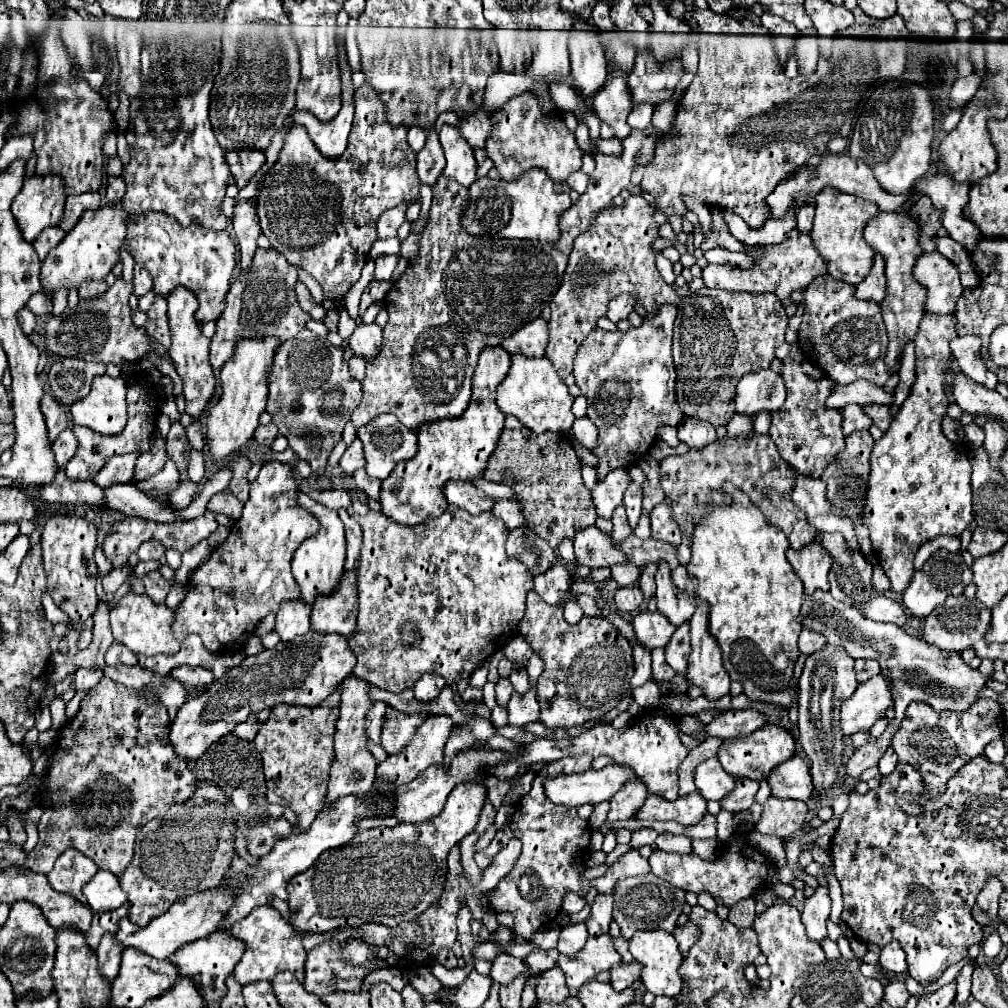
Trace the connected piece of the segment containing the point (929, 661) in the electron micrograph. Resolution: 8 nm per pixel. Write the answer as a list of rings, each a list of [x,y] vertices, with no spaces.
[[[817,590],[811,596],[805,596],[805,602],[801,606],[801,616],[803,616],[803,626],[815,632],[821,632],[831,646],[845,648],[845,652],[851,658],[877,660],[881,664],[881,674],[887,676],[887,682],[891,686],[909,684],[933,696],[939,696],[935,698],[935,704],[931,706],[935,712],[943,712],[943,710],[965,712],[967,708],[971,708],[971,704],[979,700],[979,692],[987,686],[991,678],[967,666],[959,654],[935,648],[923,642],[921,638],[909,636],[903,628],[895,624],[867,620],[857,608],[845,606],[833,600],[833,596],[823,590]]]

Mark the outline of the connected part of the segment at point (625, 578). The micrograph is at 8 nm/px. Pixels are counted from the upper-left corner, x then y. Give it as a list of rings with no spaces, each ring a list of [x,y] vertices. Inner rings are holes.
[[[631,562],[617,564],[615,568],[611,568],[611,572],[613,572],[613,580],[619,586],[629,586],[629,584],[635,584],[635,580],[637,580],[637,566]]]

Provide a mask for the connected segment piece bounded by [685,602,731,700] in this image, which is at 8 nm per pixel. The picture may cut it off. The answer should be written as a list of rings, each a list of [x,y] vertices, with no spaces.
[[[699,602],[691,618],[691,656],[687,666],[687,680],[703,688],[707,700],[719,700],[729,694],[729,676],[723,668],[719,646],[707,630],[707,604]]]

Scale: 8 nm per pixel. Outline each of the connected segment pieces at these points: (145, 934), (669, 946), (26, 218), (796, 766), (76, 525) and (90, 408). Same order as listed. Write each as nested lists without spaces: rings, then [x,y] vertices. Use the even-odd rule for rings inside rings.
[[[231,886],[211,888],[211,890],[201,892],[197,896],[175,902],[169,908],[169,912],[165,912],[163,916],[151,920],[151,924],[147,928],[139,928],[139,926],[131,924],[127,918],[119,920],[119,930],[117,930],[115,938],[123,948],[137,948],[137,950],[141,950],[141,952],[145,952],[145,954],[149,954],[149,956],[153,956],[157,960],[165,960],[175,950],[179,950],[183,944],[201,940],[211,930],[215,930],[219,920],[223,918],[223,914],[231,908],[233,900],[235,900],[235,890],[231,890]]]
[[[663,930],[635,932],[635,936],[631,938],[631,954],[639,964],[643,964],[641,982],[645,984],[647,992],[651,992],[655,996],[667,996],[667,998],[675,998],[675,996],[681,994],[681,988],[683,988],[685,982],[681,980],[677,970],[683,962],[683,956],[677,948],[675,938],[669,932],[663,932]]]
[[[55,174],[29,176],[13,200],[13,216],[27,242],[33,242],[47,226],[57,226],[65,208],[63,178]]]
[[[793,756],[791,760],[779,764],[771,776],[767,776],[767,784],[771,788],[771,796],[787,800],[801,800],[807,802],[813,796],[813,782],[809,774],[809,766],[803,758]]]
[[[51,516],[41,534],[43,546],[43,564],[47,574],[47,592],[53,602],[75,622],[87,620],[97,608],[95,580],[97,580],[97,564],[95,564],[95,548],[97,548],[97,528],[83,520],[71,516]]]
[[[97,376],[91,394],[71,406],[73,422],[103,436],[117,436],[127,422],[125,390],[127,386],[121,376]]]

